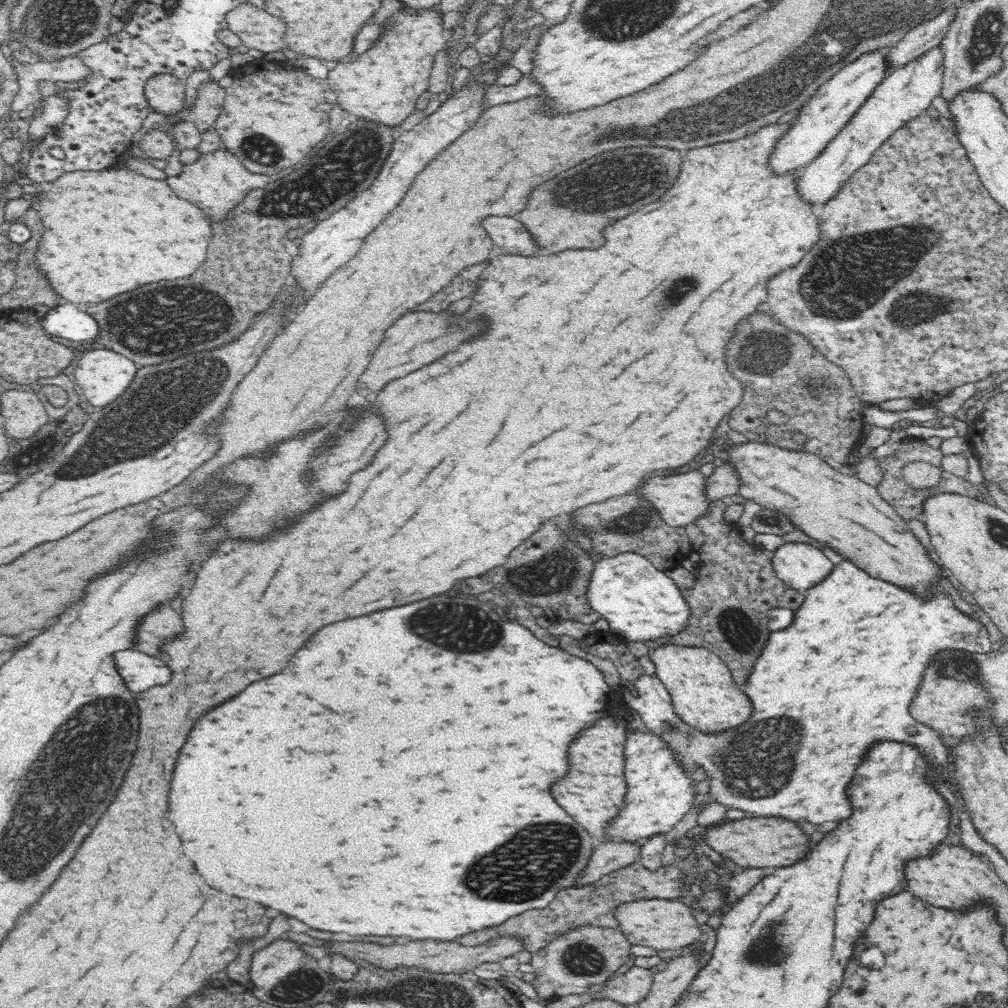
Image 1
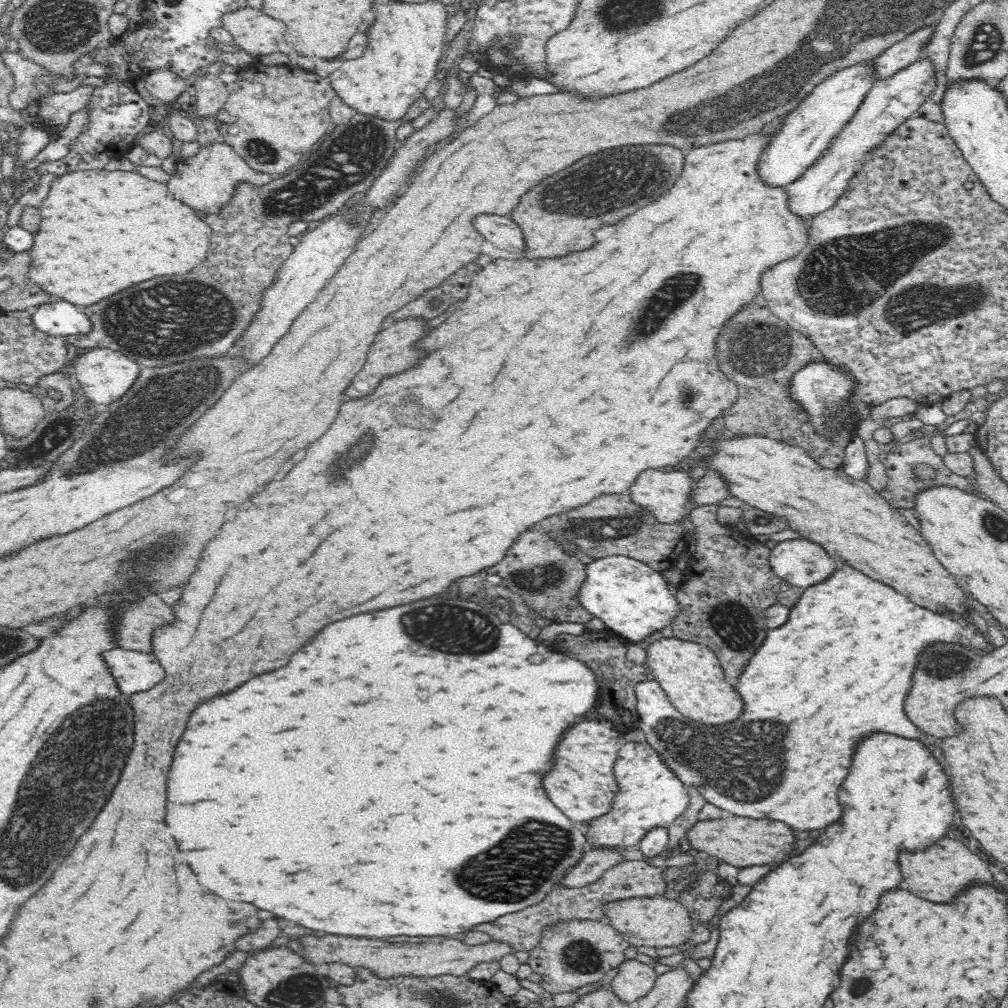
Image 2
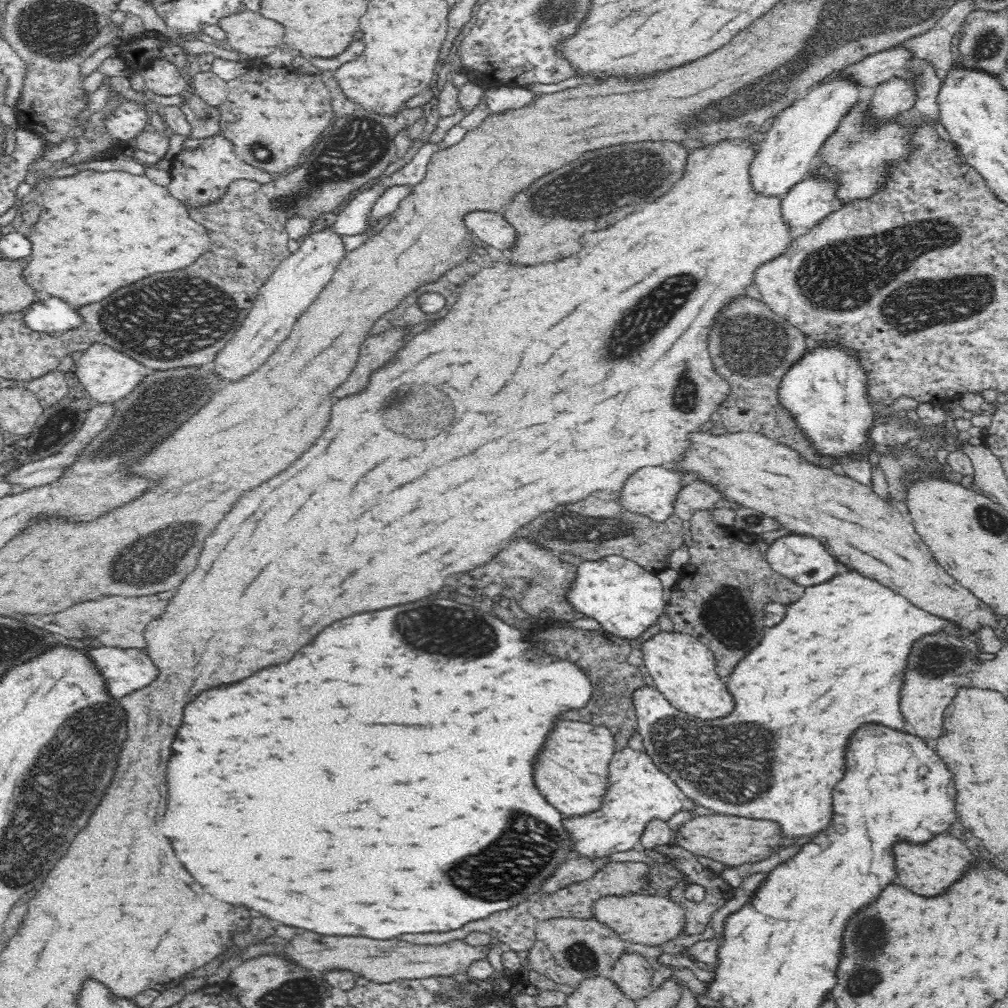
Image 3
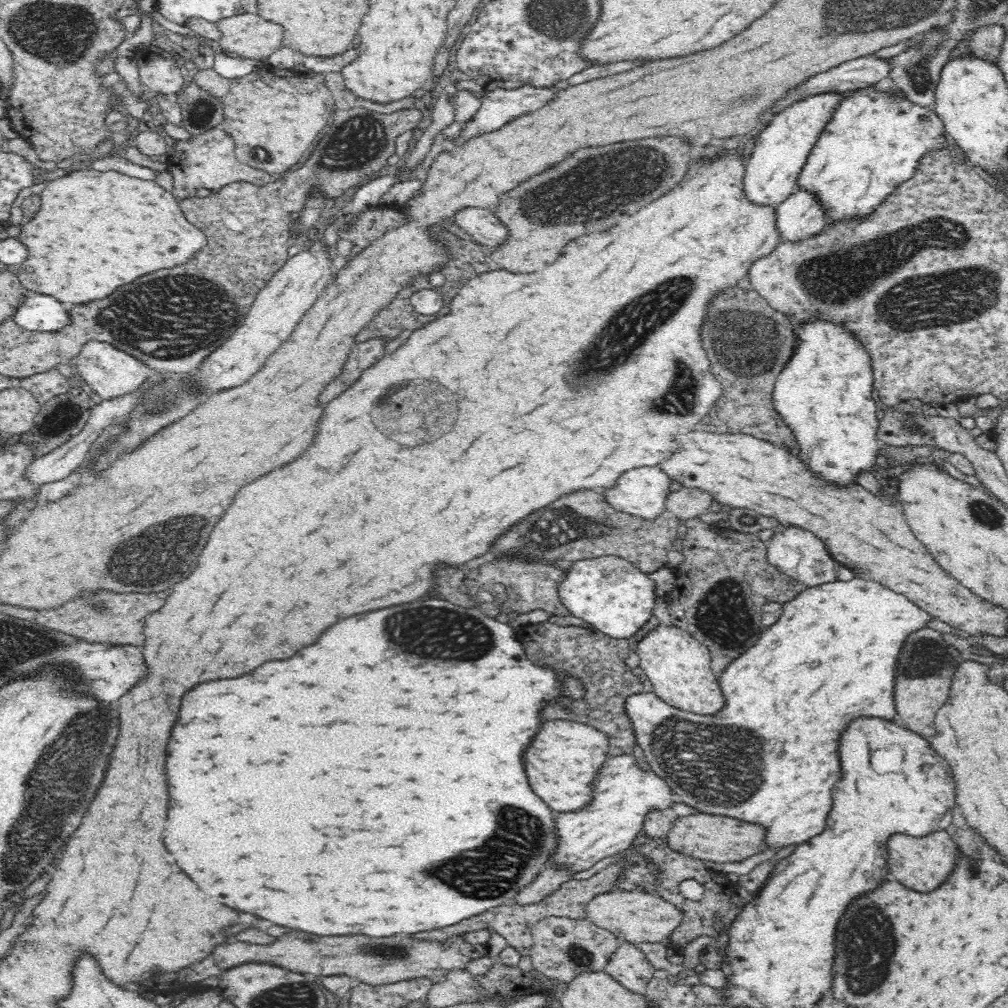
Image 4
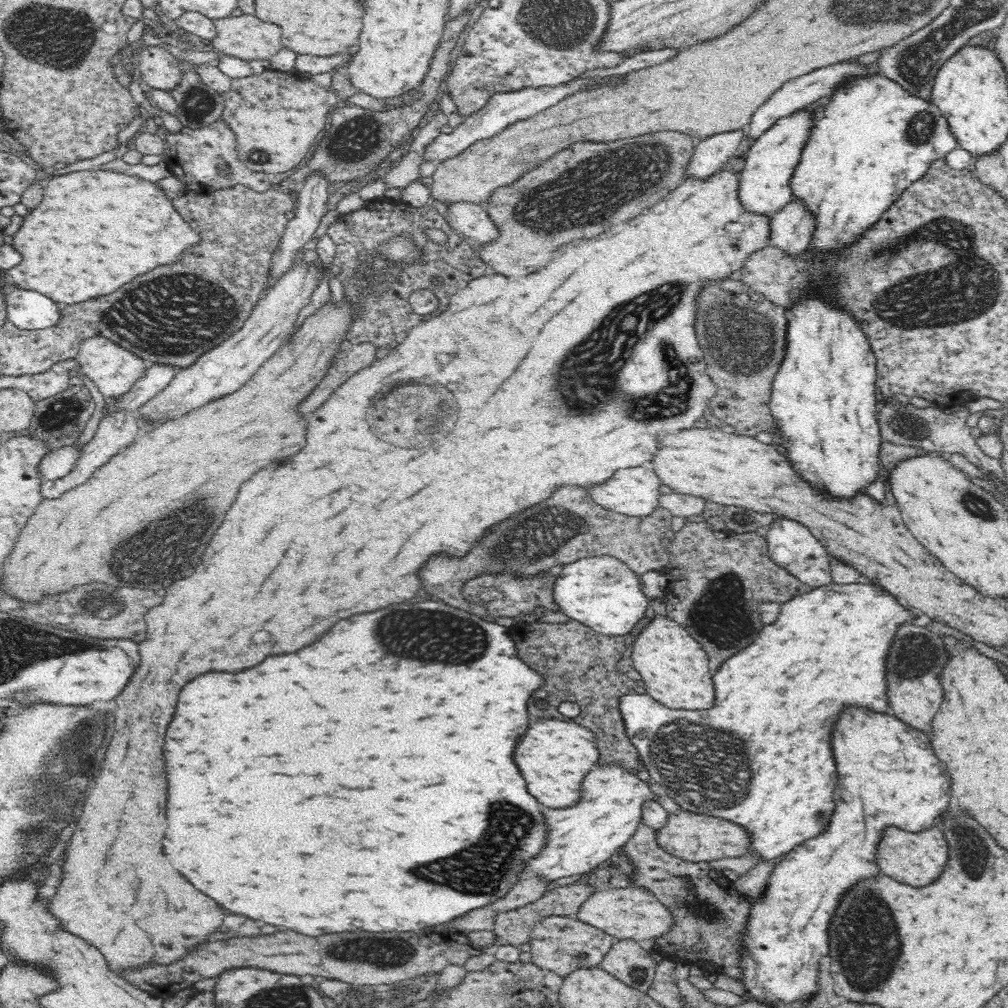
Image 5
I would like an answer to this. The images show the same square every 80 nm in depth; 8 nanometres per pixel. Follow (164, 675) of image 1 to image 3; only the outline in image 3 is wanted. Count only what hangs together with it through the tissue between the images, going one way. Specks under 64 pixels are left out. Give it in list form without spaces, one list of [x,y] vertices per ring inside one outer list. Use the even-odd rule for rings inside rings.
[[[104,645],[91,650],[116,698],[150,686],[160,674],[147,650],[122,650]]]

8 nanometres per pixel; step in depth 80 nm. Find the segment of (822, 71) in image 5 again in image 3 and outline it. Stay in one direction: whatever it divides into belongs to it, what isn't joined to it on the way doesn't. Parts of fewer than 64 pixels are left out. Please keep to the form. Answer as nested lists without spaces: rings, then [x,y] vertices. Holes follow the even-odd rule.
[[[898,43],[879,53],[867,56],[858,64],[846,66],[840,74],[852,75],[852,78],[860,81],[860,86],[876,86],[902,73],[908,64],[913,65],[915,57],[914,51]]]

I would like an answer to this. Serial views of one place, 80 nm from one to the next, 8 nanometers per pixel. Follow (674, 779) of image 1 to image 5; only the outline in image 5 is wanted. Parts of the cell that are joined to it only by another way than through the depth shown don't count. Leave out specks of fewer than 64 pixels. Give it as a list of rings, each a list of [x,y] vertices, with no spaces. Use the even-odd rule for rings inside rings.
[[[614,762],[593,769],[584,780],[583,792],[582,800],[572,808],[550,810],[544,806],[549,827],[548,844],[539,857],[528,862],[528,868],[524,868],[526,875],[555,880],[587,874],[610,858],[618,848],[624,849],[643,823],[644,805],[662,800],[661,788],[656,783],[644,782],[636,772]]]

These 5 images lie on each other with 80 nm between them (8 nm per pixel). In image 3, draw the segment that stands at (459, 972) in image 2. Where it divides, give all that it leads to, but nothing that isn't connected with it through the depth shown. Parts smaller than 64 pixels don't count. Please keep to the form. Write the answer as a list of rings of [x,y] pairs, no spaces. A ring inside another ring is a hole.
[[[306,932],[296,936],[286,948],[286,955],[301,967],[326,972],[328,969],[346,969],[364,975],[376,983],[398,979],[425,979],[428,977],[463,977],[471,964],[488,958],[489,945],[472,946],[462,939],[439,945],[417,945],[402,940],[370,940],[370,938],[336,938]]]

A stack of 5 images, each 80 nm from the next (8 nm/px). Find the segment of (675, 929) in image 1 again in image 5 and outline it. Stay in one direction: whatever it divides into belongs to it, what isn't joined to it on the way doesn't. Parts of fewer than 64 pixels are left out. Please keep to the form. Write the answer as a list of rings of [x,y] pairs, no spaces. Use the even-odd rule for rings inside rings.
[[[613,888],[597,891],[580,907],[576,918],[584,921],[616,938],[616,940],[655,940],[663,937],[675,926],[675,914],[660,902],[654,894],[643,888]]]

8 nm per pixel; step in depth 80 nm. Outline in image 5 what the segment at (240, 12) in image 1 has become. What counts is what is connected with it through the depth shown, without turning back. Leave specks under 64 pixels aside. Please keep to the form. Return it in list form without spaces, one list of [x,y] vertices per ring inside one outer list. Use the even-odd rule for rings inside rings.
[[[255,14],[230,16],[214,21],[216,38],[212,44],[216,51],[242,60],[263,60],[282,48],[282,30],[276,24],[264,22]]]

